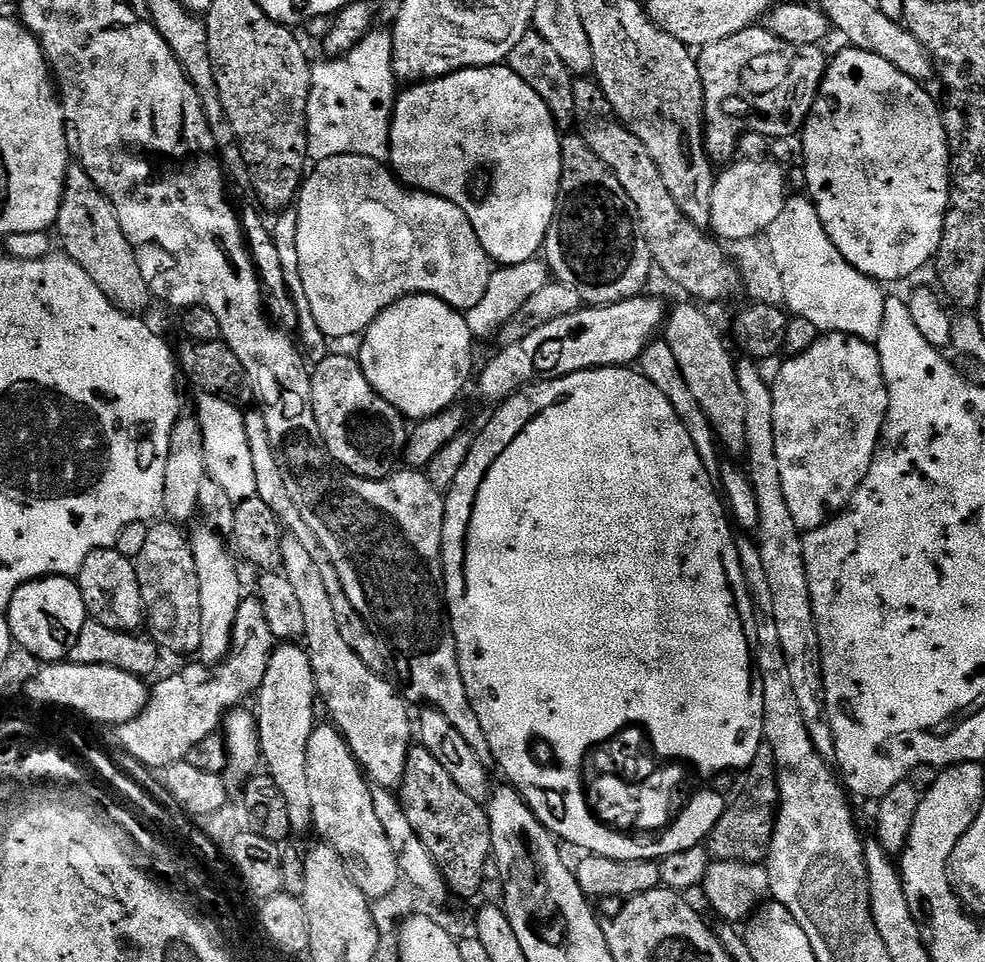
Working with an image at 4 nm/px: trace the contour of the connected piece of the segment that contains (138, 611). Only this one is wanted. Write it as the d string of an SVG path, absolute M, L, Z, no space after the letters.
M115 547L98 548L82 562L78 573L82 602L86 602L88 615L95 623L110 626L110 630L139 633L145 623L145 612L136 566L116 551Z

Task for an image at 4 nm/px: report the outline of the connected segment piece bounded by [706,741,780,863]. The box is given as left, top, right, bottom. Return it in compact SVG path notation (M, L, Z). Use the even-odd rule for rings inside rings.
M764 741L760 744L758 752L754 756L752 762L743 773L744 782L736 796L729 804L720 812L720 818L711 825L712 830L706 841L708 852L711 859L742 861L761 863L768 855L769 847L772 845L773 832L776 829L776 818L779 812L780 803L780 787L777 784L776 763L774 762L773 747Z

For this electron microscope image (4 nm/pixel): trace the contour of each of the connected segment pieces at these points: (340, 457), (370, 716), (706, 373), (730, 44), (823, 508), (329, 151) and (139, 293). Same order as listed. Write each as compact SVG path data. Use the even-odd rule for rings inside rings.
M329 354L311 369L310 375L314 418L318 422L318 430L322 430L322 438L332 459L344 471L352 476L360 476L363 480L383 480L385 476L391 476L397 467L398 457L403 453L404 445L408 442L410 428L397 408L390 406L390 402L382 399L374 390L374 386L370 386L359 359L355 355Z
M285 539L280 545L281 558L283 560L282 574L294 586L298 603L302 606L302 615L306 626L302 637L303 647L306 649L310 658L310 666L314 670L314 682L319 699L328 707L331 723L344 736L344 741L350 746L356 761L360 763L364 770L365 777L372 784L377 784L383 788L395 789L404 776L406 768L406 758L408 749L414 744L414 716L411 716L409 705L406 703L403 695L398 691L397 685L392 684L381 673L370 670L350 646L346 646L341 632L338 631L338 621L334 619L334 605L328 601L326 594L326 582L321 577L321 572L315 566L315 563L304 544L300 545L296 540Z
M692 302L687 303L680 304L673 312L671 309L667 313L666 323L662 329L663 339L673 350L682 376L694 394L695 401L702 406L702 413L709 420L723 451L733 452L738 458L743 457L747 446L746 407L736 374L737 361L728 353L719 330L712 325L711 318L703 312L704 308Z
M763 26L744 29L733 37L701 47L698 63L704 91L704 146L713 161L728 162L737 155L736 147L740 144L744 124L752 124L753 130L764 136L792 136L795 132L797 135L812 114L812 107L820 94L820 83L828 69L829 57L824 56L824 50L818 44L794 46L794 42L782 42L782 38L770 34Z
M841 332L820 334L815 338L817 340L809 348L802 349L797 356L788 356L785 359L782 370L779 371L778 380L771 385L774 400L774 441L779 473L782 476L782 491L786 498L786 505L790 508L791 517L794 518L794 522L804 534L827 524L833 516L843 512L848 507L848 503L852 501L852 496L858 490L862 478L866 478L866 474L870 470L876 447L880 445L880 431L883 430L884 420L888 417L886 378L882 374L882 362L875 343Z
M367 32L346 54L312 64L308 115L308 155L313 161L335 156L369 156L383 161L388 155L392 109L398 81L392 70L392 33Z
M69 163L54 232L64 243L63 251L71 260L78 262L90 278L94 278L94 286L106 294L114 307L129 314L140 314L147 306L150 293L136 261L136 250L122 234L112 203L101 194L98 186L94 186L90 174L86 174L79 163Z

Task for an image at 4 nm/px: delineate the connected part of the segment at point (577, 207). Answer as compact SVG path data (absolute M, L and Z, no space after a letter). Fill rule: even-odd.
M568 135L563 137L560 145L564 173L558 186L554 218L544 239L542 256L555 283L571 286L585 305L617 304L645 291L644 283L647 282L648 275L654 272L650 250L647 249L645 239L640 236L630 197L618 178L579 135Z

